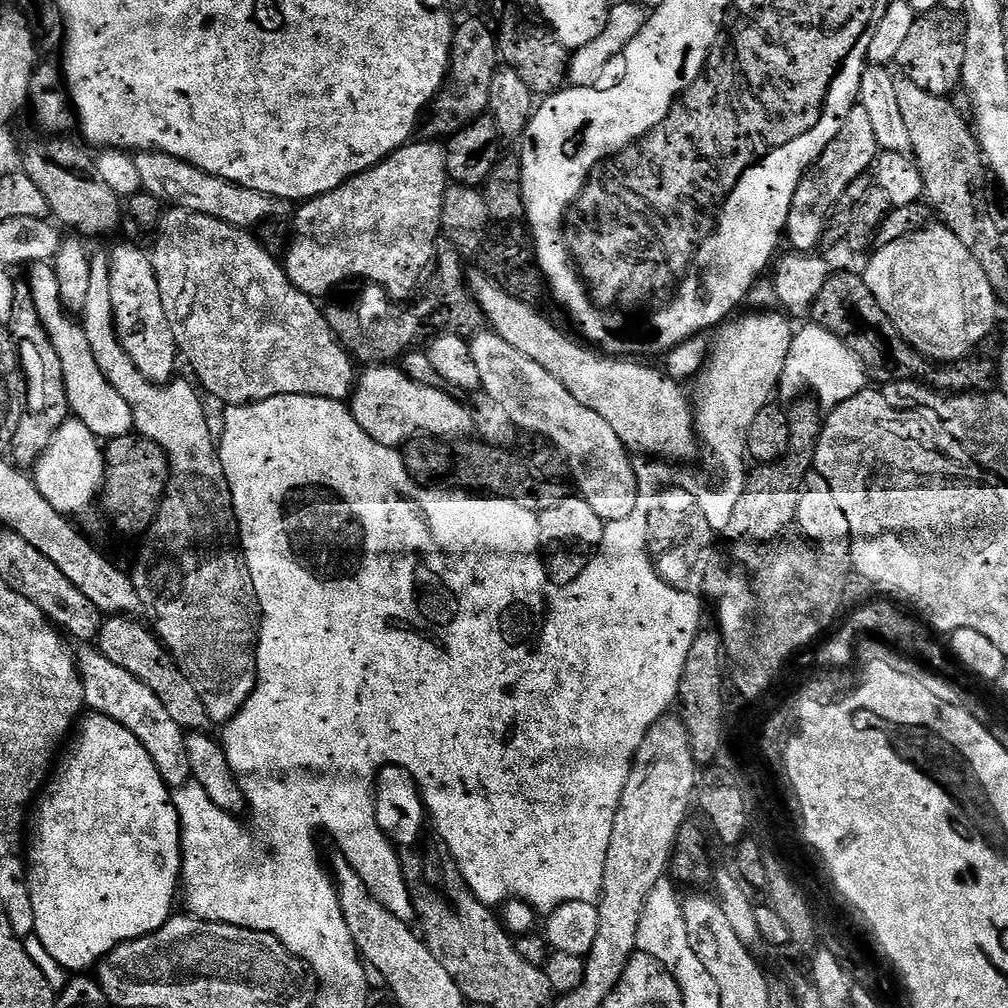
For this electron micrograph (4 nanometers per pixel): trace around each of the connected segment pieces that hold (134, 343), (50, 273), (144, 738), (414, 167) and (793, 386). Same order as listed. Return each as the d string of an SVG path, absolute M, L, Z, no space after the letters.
M124 242L113 252L110 252L108 261L108 294L109 306L112 308L112 327L116 330L116 338L120 341L120 347L124 349L130 362L147 378L151 384L166 384L173 379L172 371L178 364L176 345L172 342L172 333L168 330L168 323L162 310L162 298L158 294L156 275L152 270L152 257L147 251L135 248L135 243Z
M51 263L33 264L27 269L28 291L31 305L36 309L41 326L44 327L49 343L52 344L57 358L60 360L60 376L63 379L65 398L71 415L81 420L96 435L97 440L107 442L119 436L129 435L133 431L132 411L122 396L115 392L110 382L102 374L94 354L90 350L90 342L86 342L86 334L79 323L68 318L69 313L60 301L58 280L55 267Z
M99 650L84 652L80 658L78 656L78 675L84 687L85 705L95 715L105 716L124 726L138 740L141 746L144 747L146 754L149 755L153 766L157 770L157 774L164 780L169 789L179 790L183 784L189 783L188 755L184 752L185 733L161 710L160 703L156 701L154 694L150 694L146 690L144 684L138 682L129 672L122 670L120 666L114 666Z
M409 142L333 192L303 201L297 207L300 209L282 256L282 267L289 283L303 296L319 298L343 280L362 280L384 288L393 301L405 302L411 298L420 275L427 273L433 263L438 249L436 239L439 241L442 236L442 202L449 187L444 148L436 142Z
M819 324L802 329L789 339L778 374L778 390L797 397L808 388L824 404L833 408L867 389L867 369L853 354L851 347Z

